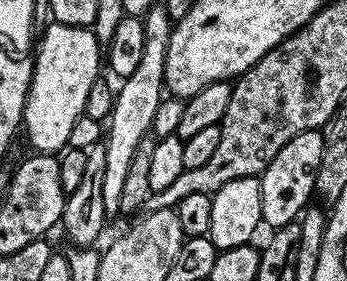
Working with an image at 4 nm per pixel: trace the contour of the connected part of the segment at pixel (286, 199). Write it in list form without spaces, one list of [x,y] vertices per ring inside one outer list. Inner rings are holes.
[[[318,130],[301,132],[273,156],[259,178],[261,184],[261,216],[266,225],[278,228],[296,221],[307,209],[315,194],[315,177],[321,164],[323,135]]]

